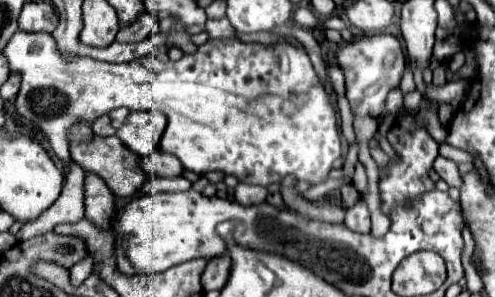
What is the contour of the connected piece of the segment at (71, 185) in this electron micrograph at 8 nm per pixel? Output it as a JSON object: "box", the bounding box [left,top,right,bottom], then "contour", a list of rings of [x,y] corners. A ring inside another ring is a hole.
{"box":[17,162,85,240],"contour":[[[71,162],[69,176],[59,198],[53,202],[49,210],[41,214],[37,222],[33,220],[31,224],[25,224],[17,232],[17,240],[27,240],[31,236],[49,232],[57,224],[65,224],[65,222],[75,224],[83,220],[83,180],[85,180],[85,172],[75,162]]]}

